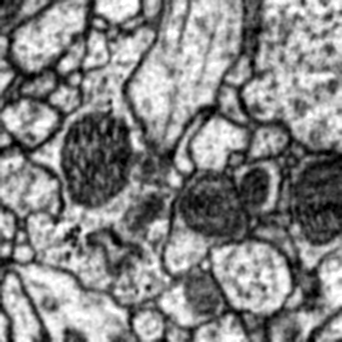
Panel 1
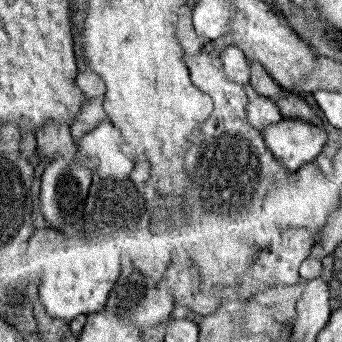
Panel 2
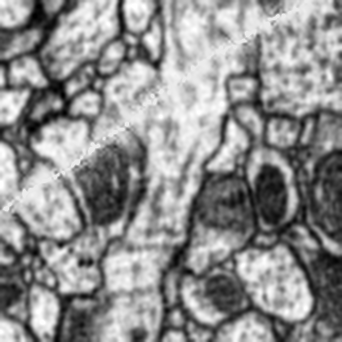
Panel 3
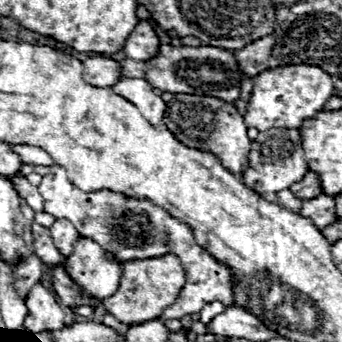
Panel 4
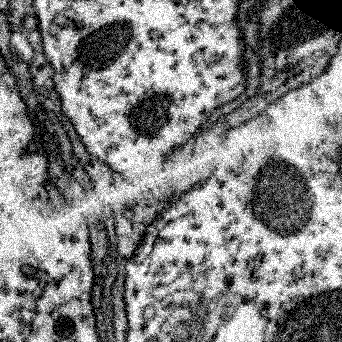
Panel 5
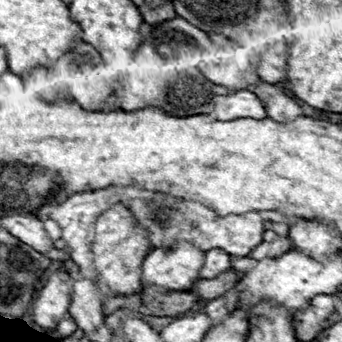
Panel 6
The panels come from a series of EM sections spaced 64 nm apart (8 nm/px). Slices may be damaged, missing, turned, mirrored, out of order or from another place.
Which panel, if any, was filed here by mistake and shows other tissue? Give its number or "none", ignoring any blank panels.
5

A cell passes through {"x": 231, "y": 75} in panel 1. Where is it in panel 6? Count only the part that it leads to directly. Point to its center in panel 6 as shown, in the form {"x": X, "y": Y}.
{"x": 281, "y": 108}

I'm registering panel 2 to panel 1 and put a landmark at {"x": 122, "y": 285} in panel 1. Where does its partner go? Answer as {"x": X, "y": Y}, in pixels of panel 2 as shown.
{"x": 208, "y": 295}

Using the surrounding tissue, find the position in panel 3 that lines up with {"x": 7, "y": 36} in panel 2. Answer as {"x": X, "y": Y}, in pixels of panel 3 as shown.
{"x": 324, "y": 33}

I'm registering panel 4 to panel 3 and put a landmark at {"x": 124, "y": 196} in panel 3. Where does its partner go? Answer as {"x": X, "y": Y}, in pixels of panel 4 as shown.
{"x": 161, "y": 214}

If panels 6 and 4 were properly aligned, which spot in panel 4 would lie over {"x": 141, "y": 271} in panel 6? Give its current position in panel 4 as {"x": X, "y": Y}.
{"x": 115, "y": 286}

